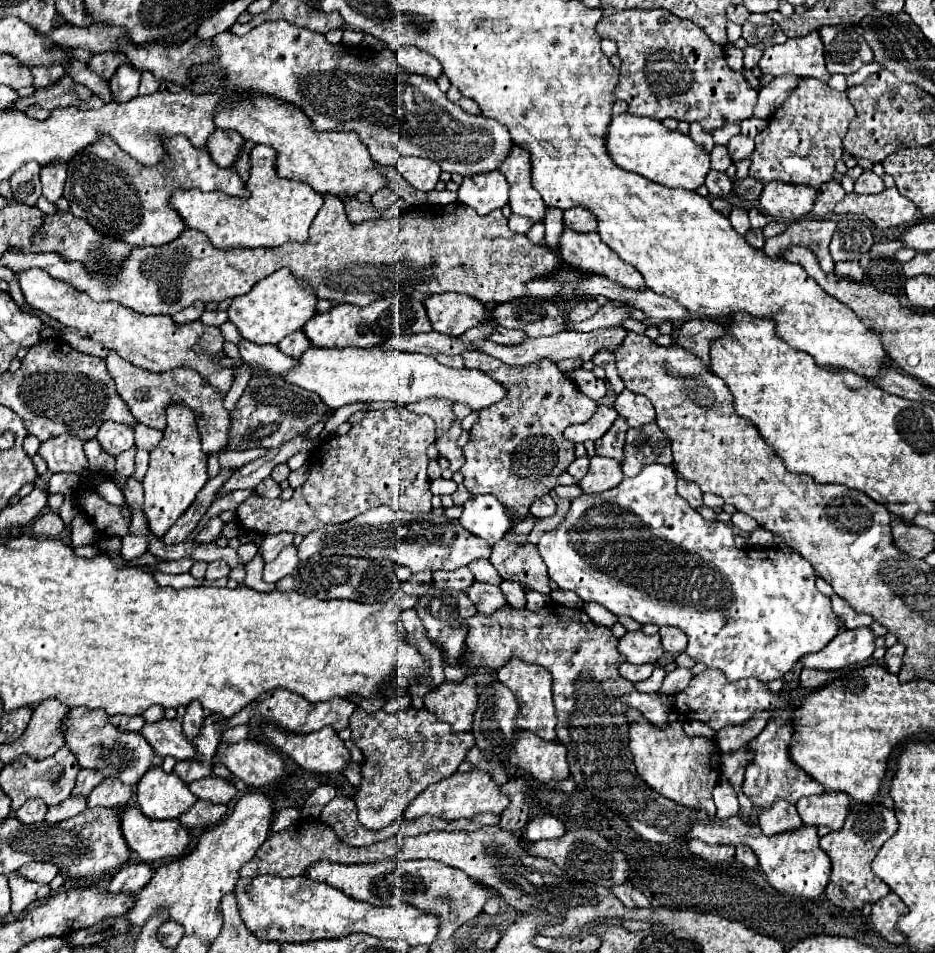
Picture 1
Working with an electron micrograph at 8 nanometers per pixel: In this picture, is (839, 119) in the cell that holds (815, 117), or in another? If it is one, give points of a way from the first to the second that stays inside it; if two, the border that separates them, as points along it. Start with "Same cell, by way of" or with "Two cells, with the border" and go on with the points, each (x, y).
Same cell, by way of (822, 108), (840, 116)

